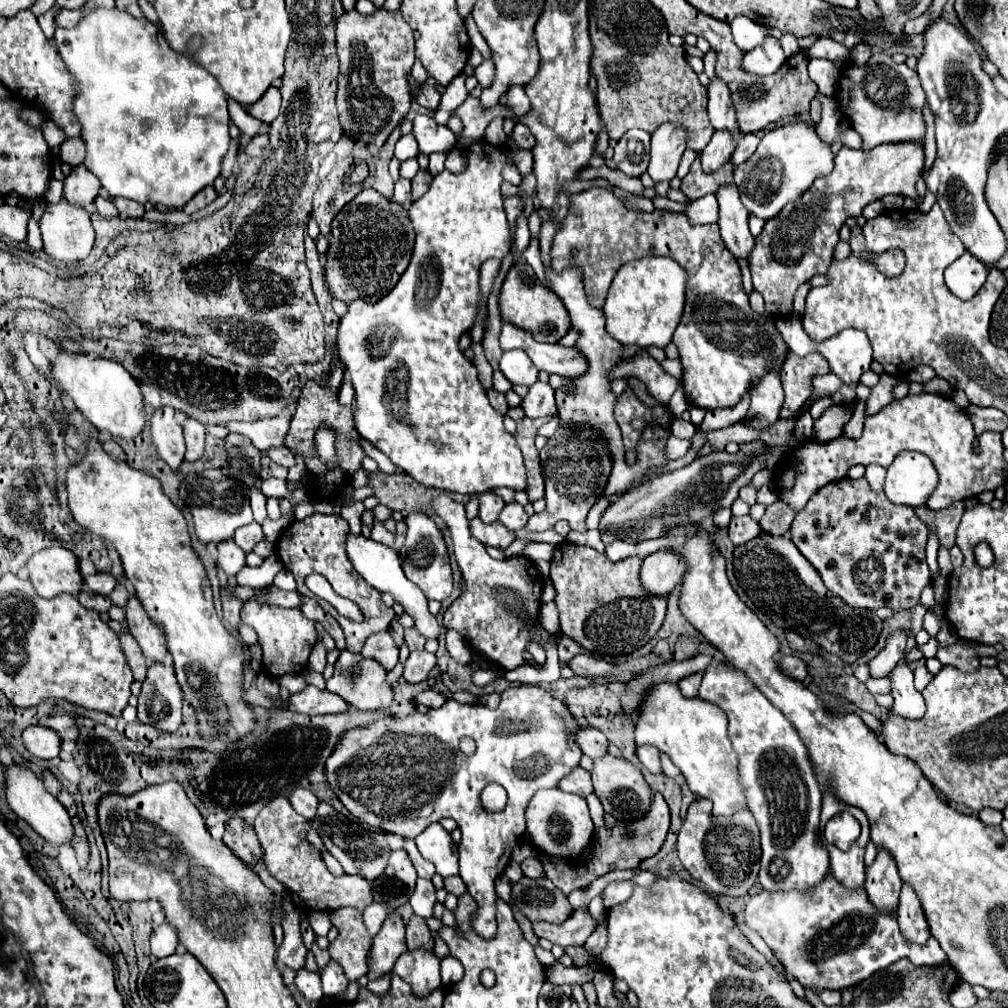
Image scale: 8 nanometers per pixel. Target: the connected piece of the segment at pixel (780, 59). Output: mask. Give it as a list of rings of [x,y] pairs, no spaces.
[[[769,38],[763,46],[747,52],[741,60],[741,68],[751,74],[767,76],[779,70],[779,66],[785,62],[785,54],[781,50],[781,44],[777,38]]]

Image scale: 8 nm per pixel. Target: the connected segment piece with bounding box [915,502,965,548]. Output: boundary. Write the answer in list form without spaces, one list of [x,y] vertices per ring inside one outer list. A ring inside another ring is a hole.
[[[955,502],[949,508],[939,510],[939,512],[933,512],[923,506],[915,508],[917,516],[929,526],[929,530],[937,532],[941,546],[947,546],[947,548],[953,548],[955,544],[955,534],[957,534],[957,526],[963,516],[963,510],[965,510],[963,502]]]

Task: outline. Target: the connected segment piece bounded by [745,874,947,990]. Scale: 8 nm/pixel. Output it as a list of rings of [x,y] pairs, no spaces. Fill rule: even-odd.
[[[827,874],[811,892],[759,892],[749,898],[745,906],[745,922],[749,928],[753,928],[765,942],[779,954],[779,960],[783,966],[797,976],[797,980],[803,986],[815,986],[815,988],[829,988],[829,990],[845,990],[853,988],[865,978],[873,976],[877,970],[883,970],[891,966],[893,962],[907,956],[913,964],[941,964],[947,960],[947,954],[941,950],[939,942],[931,936],[925,946],[917,946],[905,940],[905,936],[899,930],[899,924],[895,916],[885,916],[887,912],[879,912],[867,898],[865,888],[843,888],[835,880],[835,876]]]

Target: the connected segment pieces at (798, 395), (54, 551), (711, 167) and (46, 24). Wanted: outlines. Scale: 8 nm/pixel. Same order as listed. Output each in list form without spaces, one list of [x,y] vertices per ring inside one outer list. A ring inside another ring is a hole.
[[[819,352],[807,354],[803,358],[791,354],[781,368],[781,382],[785,390],[785,404],[781,408],[781,418],[795,416],[797,410],[807,402],[807,398],[813,392],[811,380],[827,372],[829,364]]]
[[[45,548],[27,562],[29,580],[39,596],[55,598],[59,594],[77,596],[83,590],[77,556],[67,548]]]
[[[723,130],[715,132],[711,142],[703,148],[703,152],[699,156],[701,164],[703,164],[703,172],[711,174],[711,172],[719,170],[723,164],[727,164],[735,146],[737,146],[737,142],[731,136],[731,132],[723,132]]]
[[[53,7],[50,10],[50,14],[53,14],[53,17],[49,15],[49,13],[48,15],[43,15],[43,16],[38,17],[38,23],[40,25],[40,28],[47,39],[54,38],[54,33],[56,30],[54,15],[55,13],[57,13],[57,10],[59,10],[57,9],[57,7]]]

